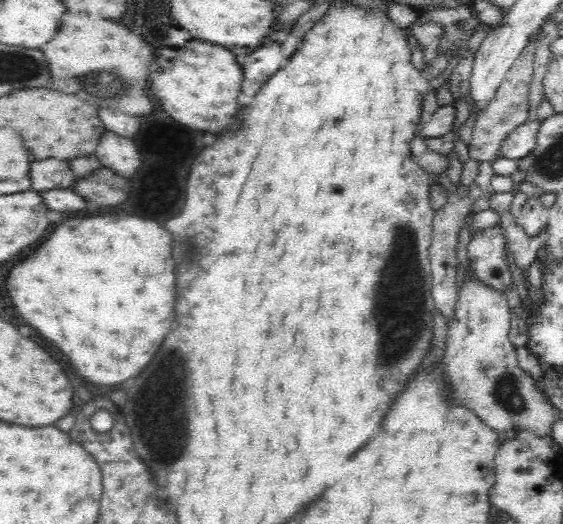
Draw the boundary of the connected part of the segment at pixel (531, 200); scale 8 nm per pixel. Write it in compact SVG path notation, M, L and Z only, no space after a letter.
M519 191L511 203L511 215L527 236L535 237L547 227L547 207L536 194L527 195Z

